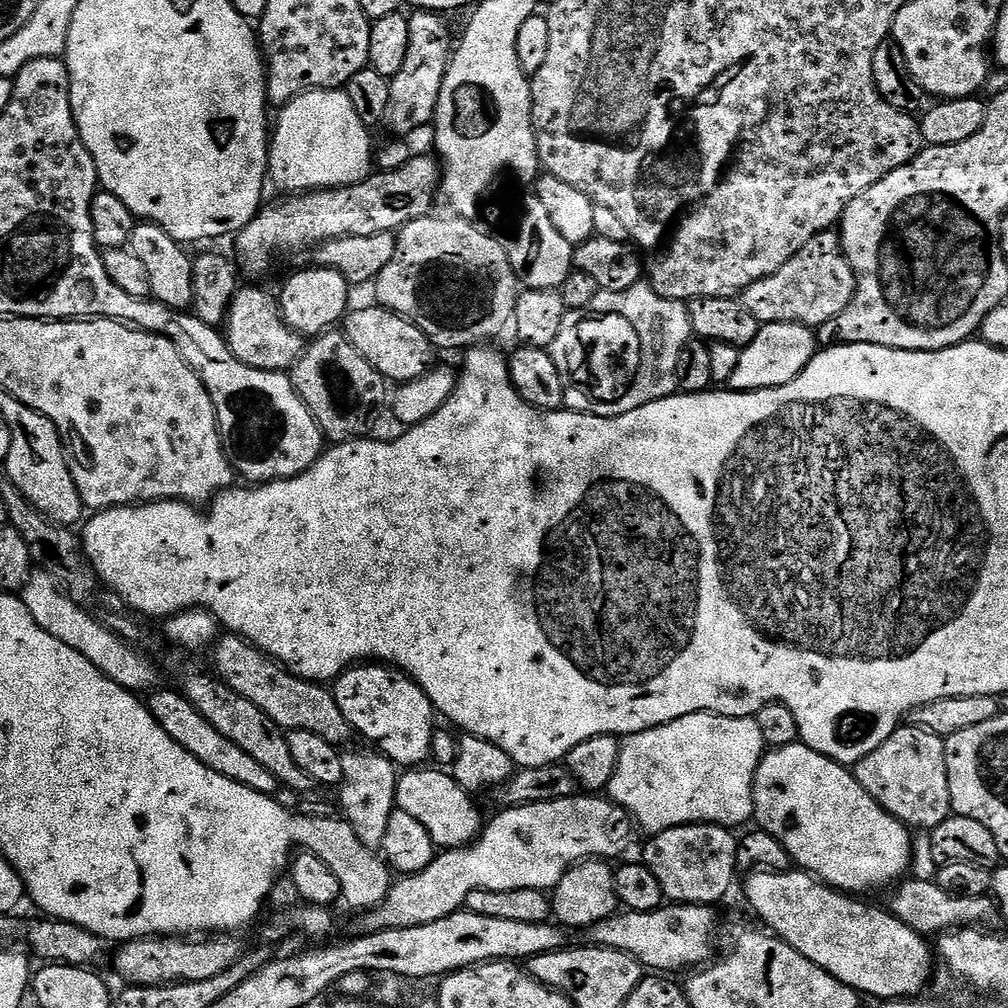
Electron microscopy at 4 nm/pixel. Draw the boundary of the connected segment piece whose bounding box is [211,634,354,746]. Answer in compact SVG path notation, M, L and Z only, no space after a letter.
M235 634L221 635L211 652L219 679L242 694L242 698L254 702L254 706L279 728L288 732L310 730L318 734L318 738L326 738L326 742L337 746L344 746L348 739L353 739L352 728L346 718L342 718L342 710L338 710L335 698L323 683L295 676L283 664L265 656L259 648Z

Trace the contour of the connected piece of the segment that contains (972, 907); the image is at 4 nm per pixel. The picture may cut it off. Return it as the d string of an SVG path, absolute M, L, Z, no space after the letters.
M913 878L901 883L892 894L892 905L890 905L892 915L906 926L910 926L910 930L920 933L925 938L931 937L931 932L943 934L958 928L992 926L992 923L998 920L998 908L991 895L954 898L946 894L946 890L942 890L935 882L918 881Z

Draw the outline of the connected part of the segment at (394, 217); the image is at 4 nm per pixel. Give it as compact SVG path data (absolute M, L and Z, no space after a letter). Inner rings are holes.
M420 154L413 155L411 160L406 162L406 166L398 166L398 170L390 170L389 172L377 171L375 174L369 175L367 180L363 180L360 184L351 184L345 188L322 188L315 192L301 192L299 194L288 194L280 200L277 204L265 203L257 212L256 216L251 222L249 222L241 232L235 237L234 243L236 243L236 256L234 255L235 263L238 265L239 271L244 272L249 276L249 281L260 282L260 279L267 274L272 268L272 263L276 260L276 255L279 252L304 252L315 249L321 244L325 244L327 240L337 240L338 238L346 238L347 236L365 236L366 234L382 234L383 232L396 232L404 227L404 225L410 223L412 220L417 220L423 216L429 215L433 211L432 203L437 203L438 193L440 191L440 174L442 168L438 163L435 155L429 154L429 156L420 156Z

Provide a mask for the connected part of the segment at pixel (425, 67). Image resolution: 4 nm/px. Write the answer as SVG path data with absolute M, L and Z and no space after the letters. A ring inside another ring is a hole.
M416 10L408 16L410 22L410 47L406 50L406 59L402 70L394 74L388 82L390 103L386 105L383 127L392 131L396 138L411 137L411 132L433 123L436 107L442 90L442 78L448 69L448 62L454 51L454 32L448 29L443 15L438 12Z

